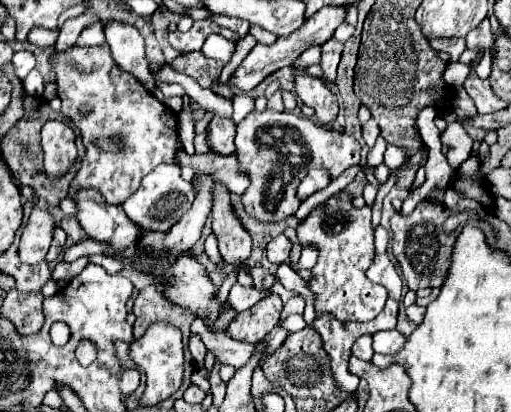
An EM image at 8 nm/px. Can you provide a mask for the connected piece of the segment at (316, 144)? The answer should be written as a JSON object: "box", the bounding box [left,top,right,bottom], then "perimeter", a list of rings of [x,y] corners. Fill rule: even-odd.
{"box":[235,110,361,222],"perimeter":[[[271,110],[253,112],[249,122],[239,122],[235,146],[241,164],[253,176],[251,188],[243,194],[243,204],[251,216],[265,222],[279,222],[299,208],[301,202],[295,190],[309,170],[325,168],[335,180],[347,168],[359,166],[361,160],[361,146],[353,136],[329,130],[309,118],[303,118],[303,122],[285,122],[285,112]]]}

